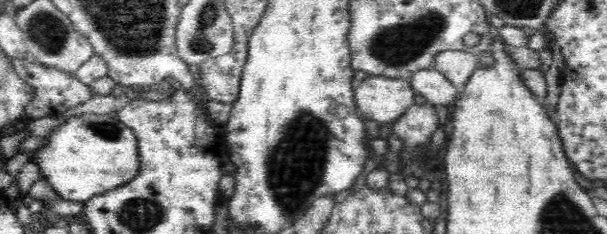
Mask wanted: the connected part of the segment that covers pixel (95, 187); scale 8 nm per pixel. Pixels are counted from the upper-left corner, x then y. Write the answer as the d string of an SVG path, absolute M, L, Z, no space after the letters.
M79 114L67 118L59 128L53 128L45 136L45 144L35 150L31 161L39 165L39 173L50 188L63 198L63 200L87 201L103 192L113 191L130 183L141 170L141 157L139 156L138 137L131 128L123 124L113 114Z

